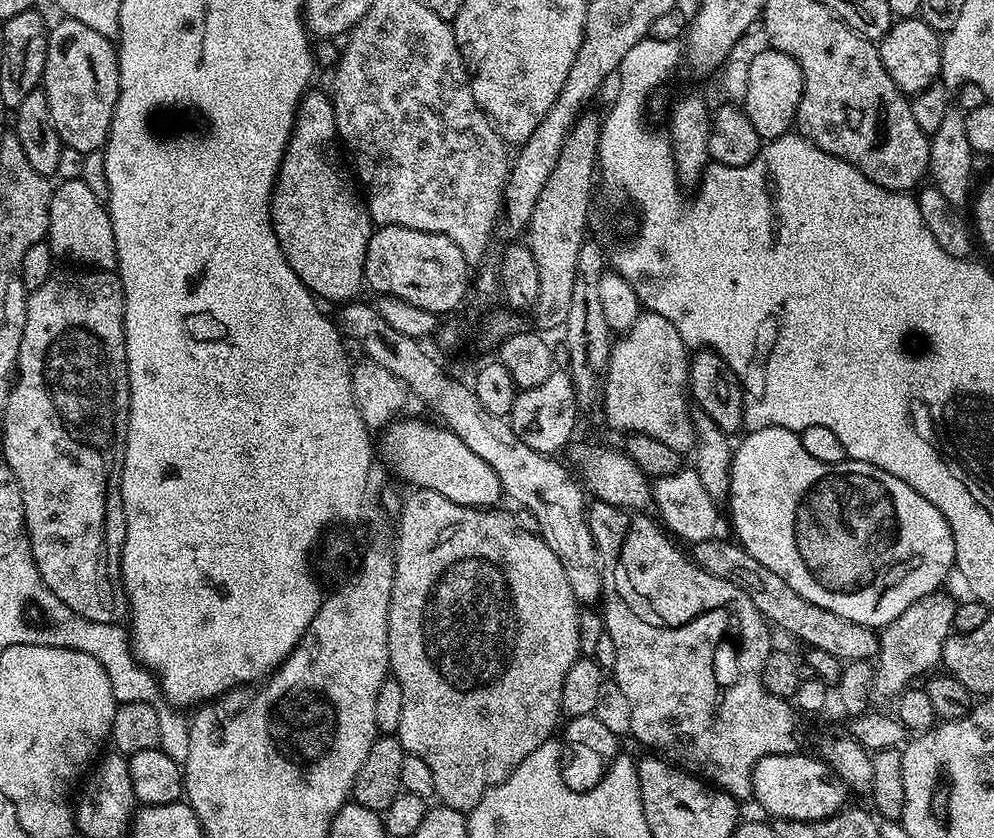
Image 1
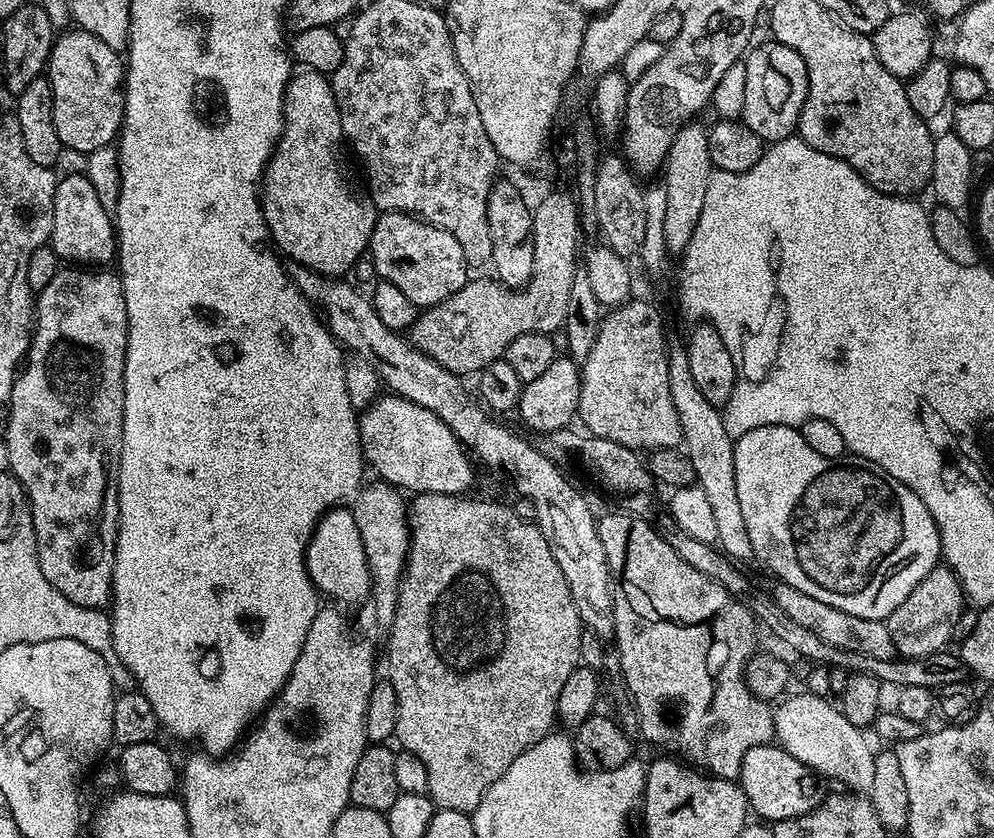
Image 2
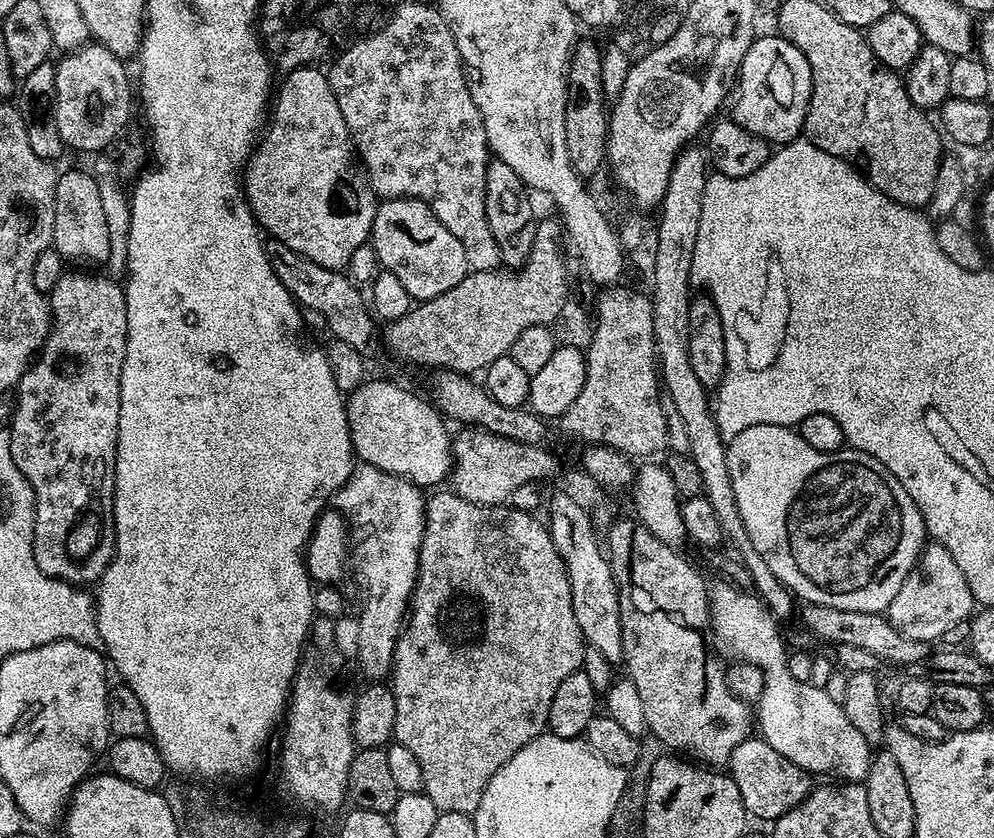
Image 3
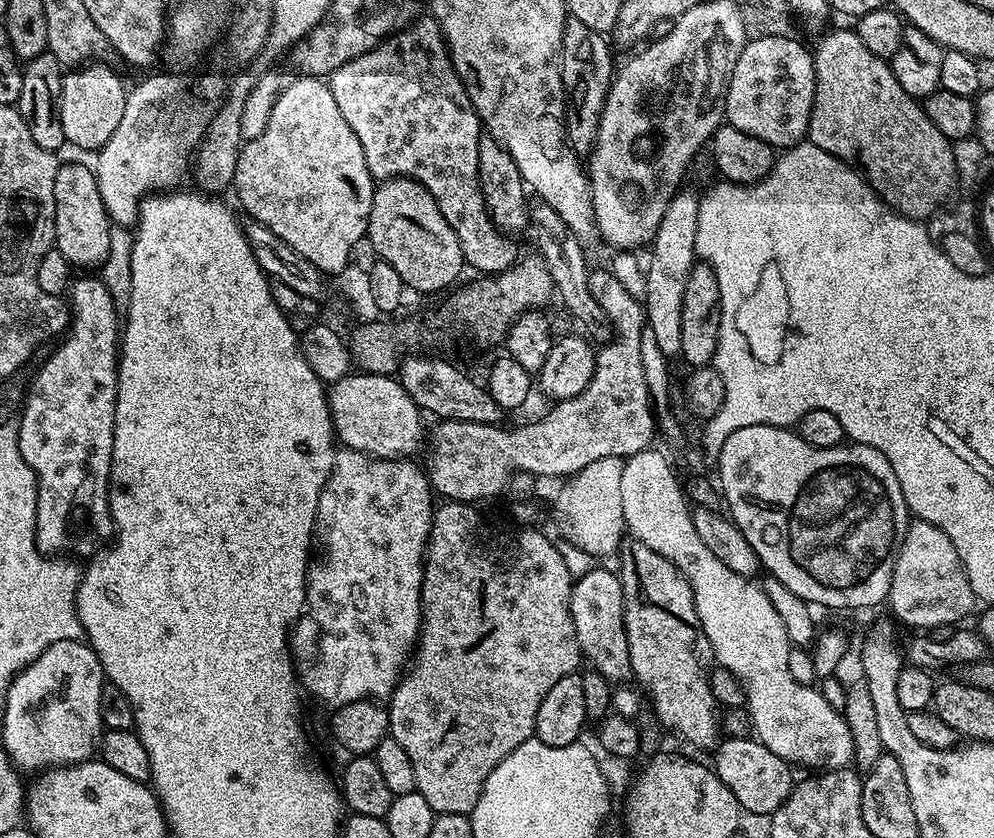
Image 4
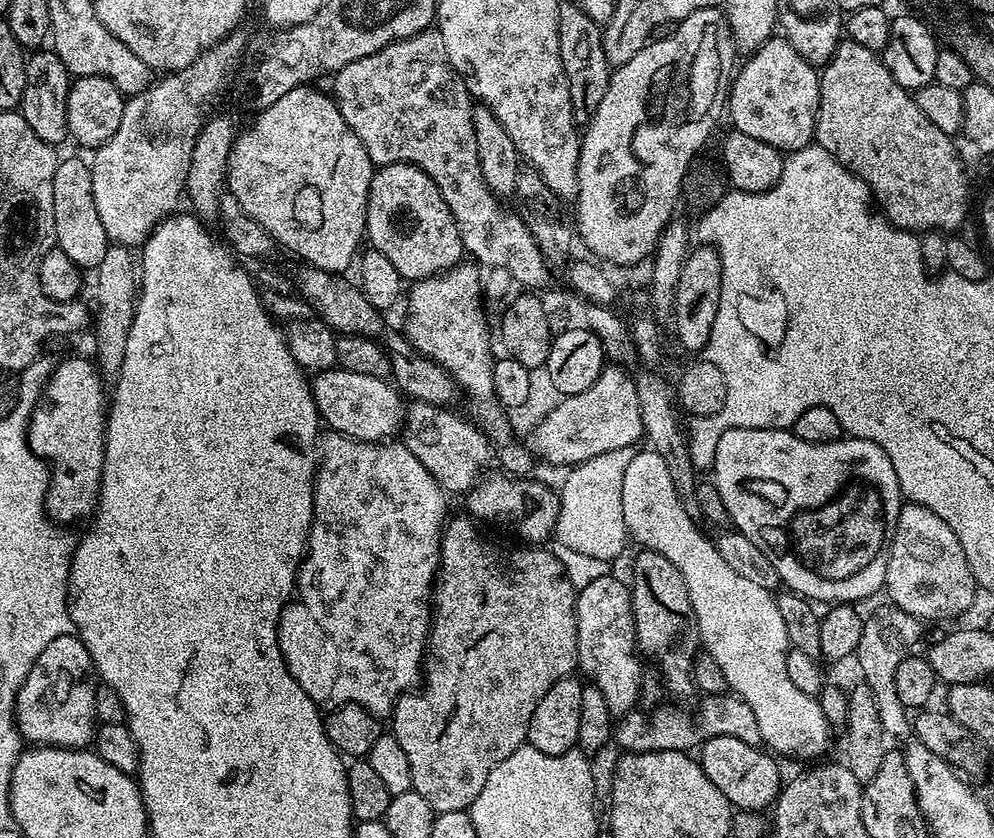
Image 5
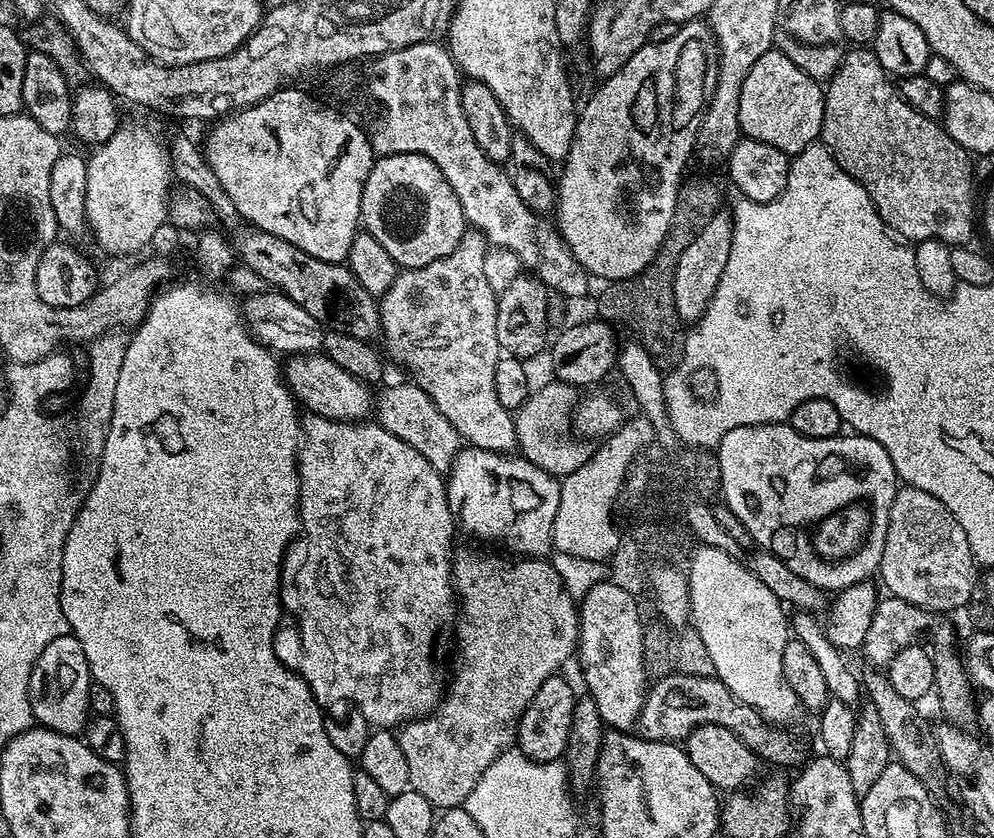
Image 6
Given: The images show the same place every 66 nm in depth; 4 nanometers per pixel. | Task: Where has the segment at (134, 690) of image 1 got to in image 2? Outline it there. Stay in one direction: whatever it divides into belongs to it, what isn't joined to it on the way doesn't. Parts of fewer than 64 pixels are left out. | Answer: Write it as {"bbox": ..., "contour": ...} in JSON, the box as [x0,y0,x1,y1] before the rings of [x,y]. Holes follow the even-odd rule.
{"bbox":[28,576,133,692],"contour":[[[32,576],[32,584],[28,584],[28,616],[32,616],[32,642],[46,642],[54,638],[83,640],[86,646],[90,646],[90,650],[98,650],[98,654],[102,654],[112,675],[113,685],[120,692],[133,691],[132,671],[123,664],[114,650],[112,617],[107,611],[78,606],[70,602],[66,594],[54,590],[54,586],[50,586],[44,576]]]}

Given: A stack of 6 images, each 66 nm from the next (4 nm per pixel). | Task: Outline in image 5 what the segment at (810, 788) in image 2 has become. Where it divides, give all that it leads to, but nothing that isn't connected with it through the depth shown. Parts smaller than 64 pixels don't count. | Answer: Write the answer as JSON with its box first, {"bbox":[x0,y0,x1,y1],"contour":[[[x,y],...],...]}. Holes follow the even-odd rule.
{"bbox":[698,736,782,813],"contour":[[[712,736],[705,740],[699,745],[698,752],[706,778],[710,778],[710,782],[714,782],[714,786],[718,786],[722,794],[726,794],[733,809],[763,813],[764,808],[771,809],[775,805],[782,787],[780,768],[776,765],[778,760],[775,755],[769,754],[763,747],[738,742],[738,738],[725,736]]]}

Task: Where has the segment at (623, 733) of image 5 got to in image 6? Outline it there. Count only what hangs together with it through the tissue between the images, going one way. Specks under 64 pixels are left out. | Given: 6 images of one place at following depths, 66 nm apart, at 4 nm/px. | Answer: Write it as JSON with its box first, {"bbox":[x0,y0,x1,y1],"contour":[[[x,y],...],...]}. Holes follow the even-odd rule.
{"bbox":[635,670,809,768],"contour":[[[679,670],[649,687],[635,731],[642,740],[683,742],[694,728],[703,724],[730,730],[761,761],[769,760],[784,768],[803,765],[809,755],[808,744],[802,737],[791,736],[790,731],[764,720],[754,706],[736,697],[716,676],[691,676]]]}

